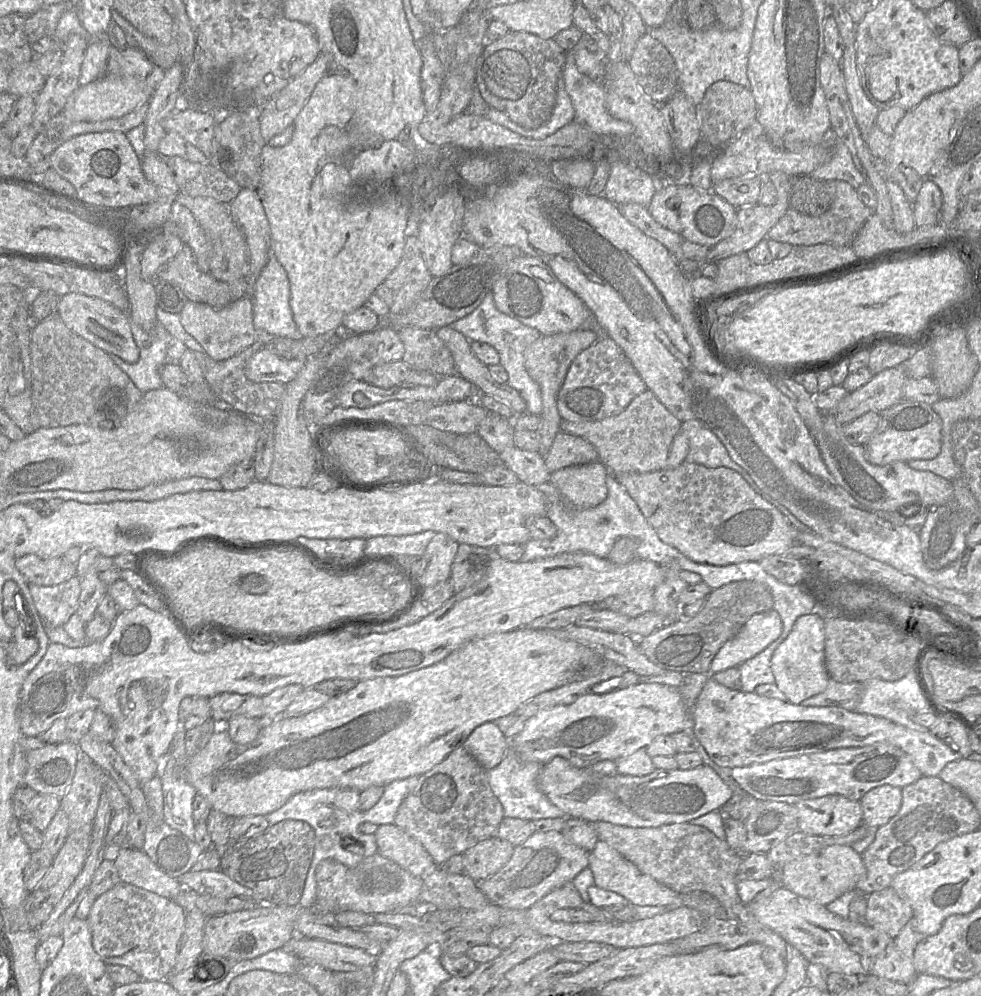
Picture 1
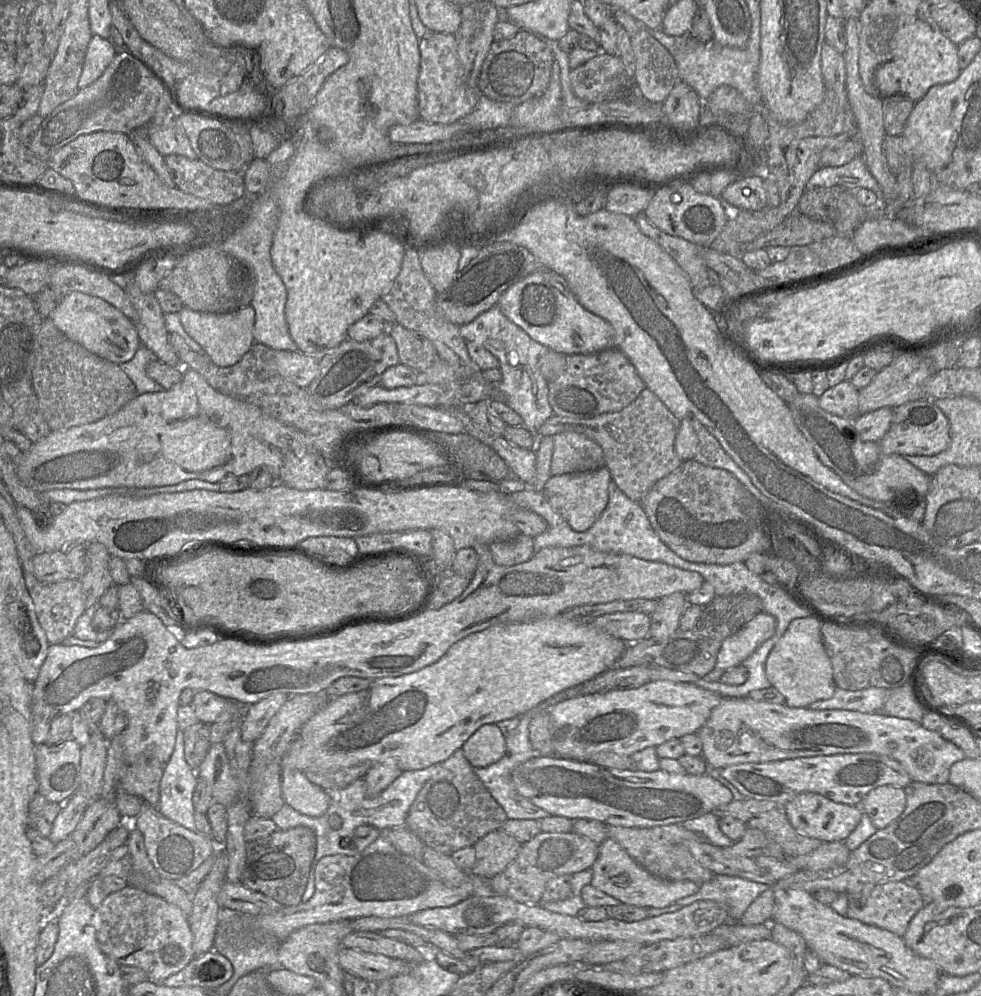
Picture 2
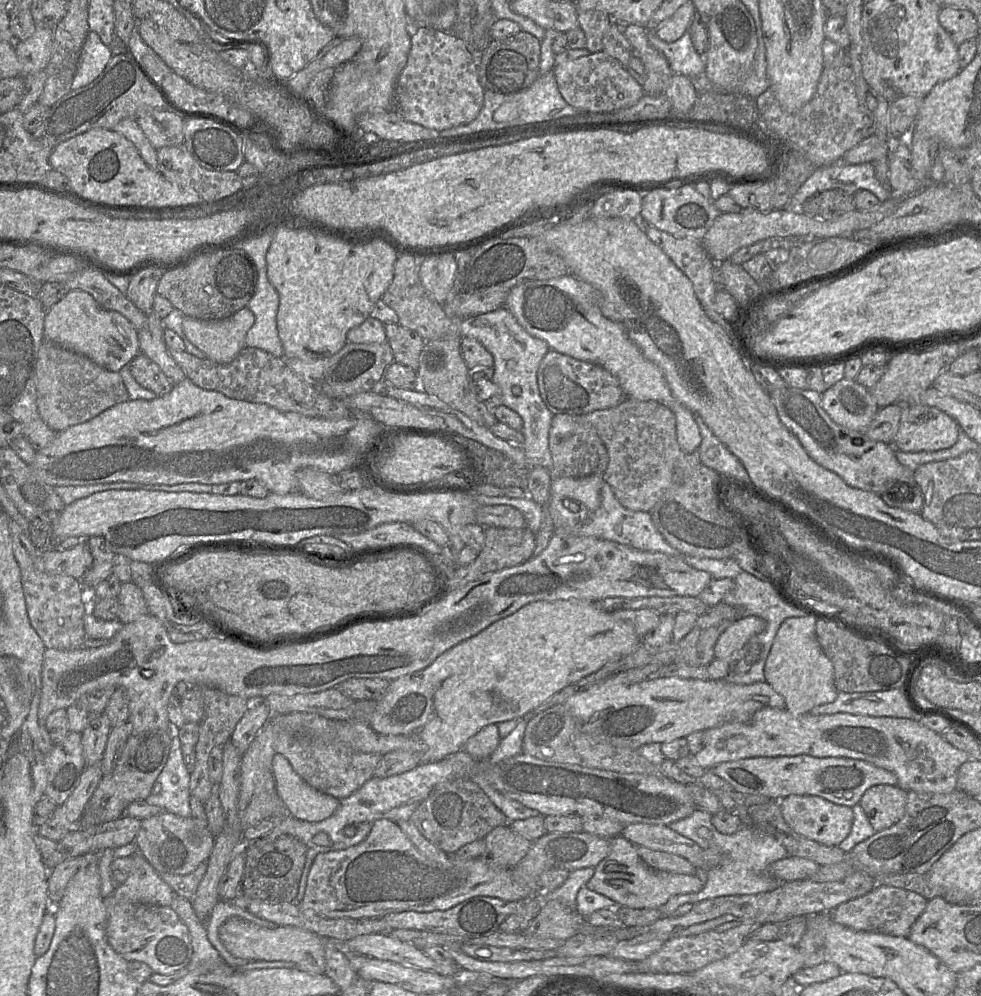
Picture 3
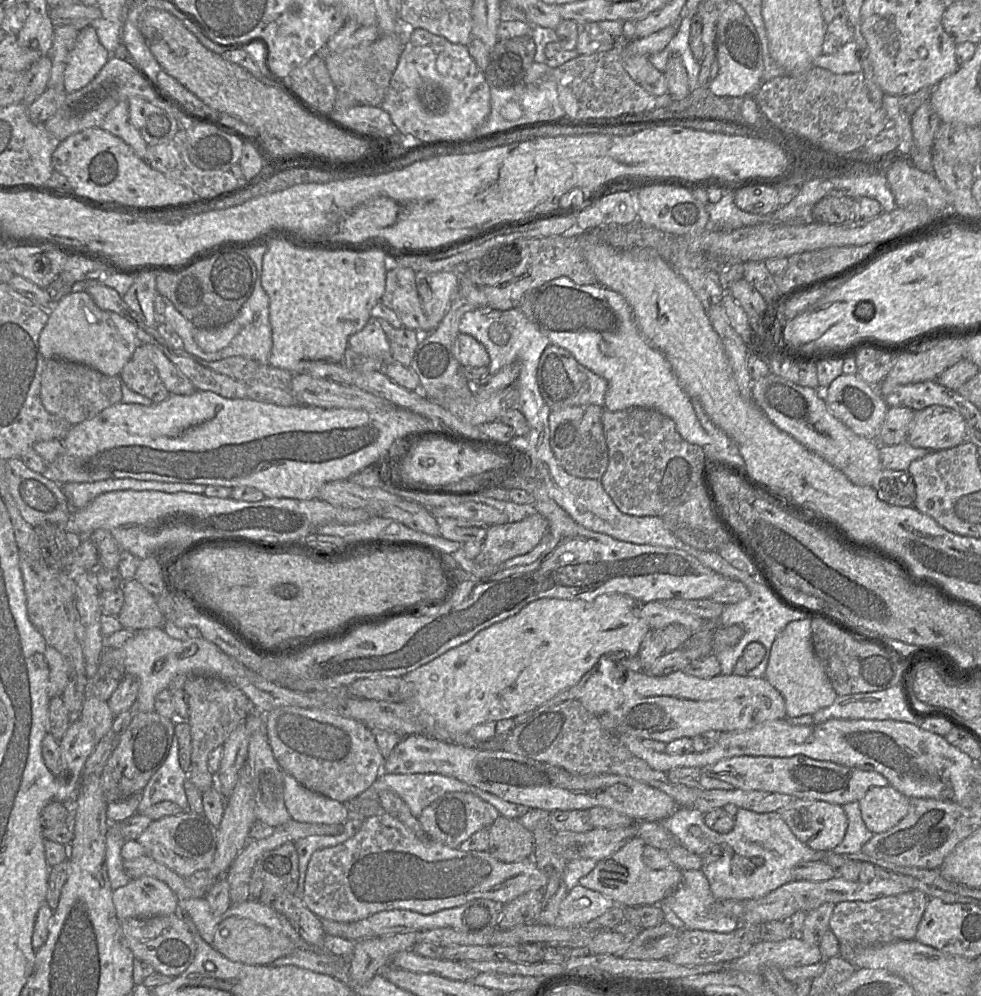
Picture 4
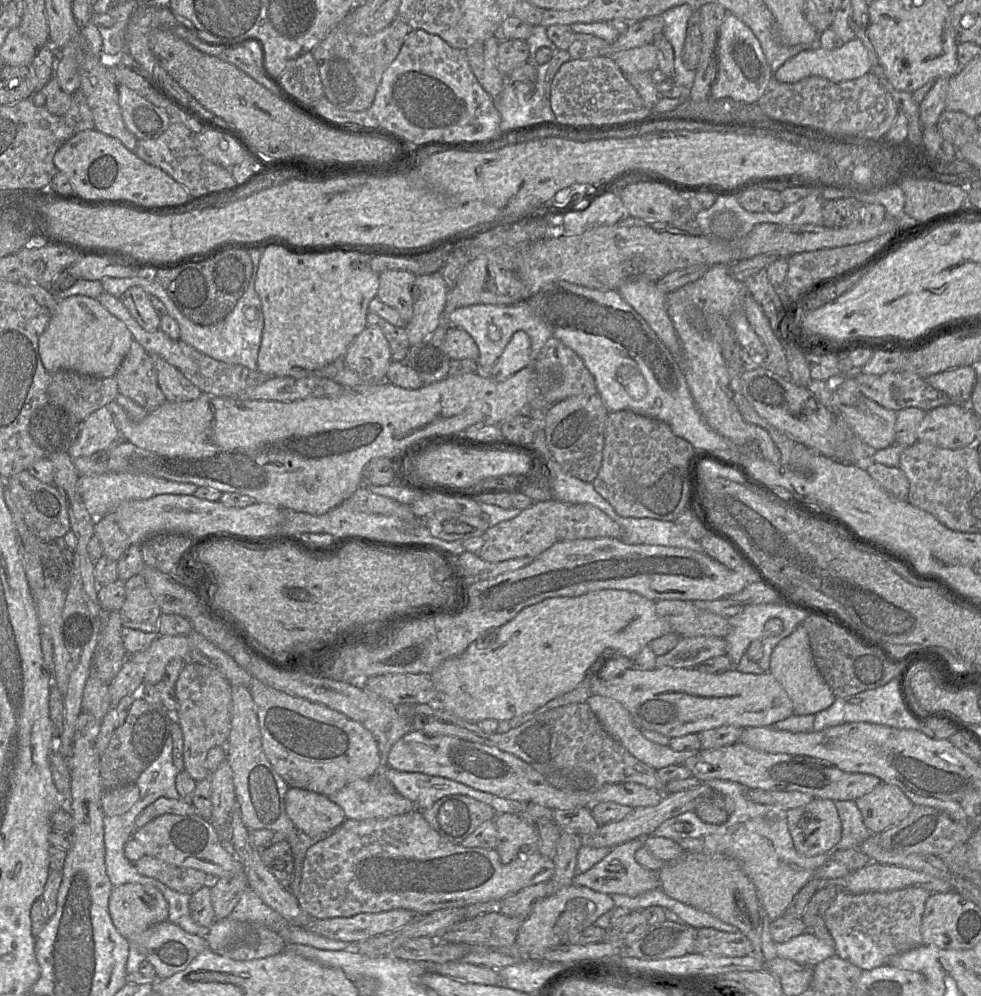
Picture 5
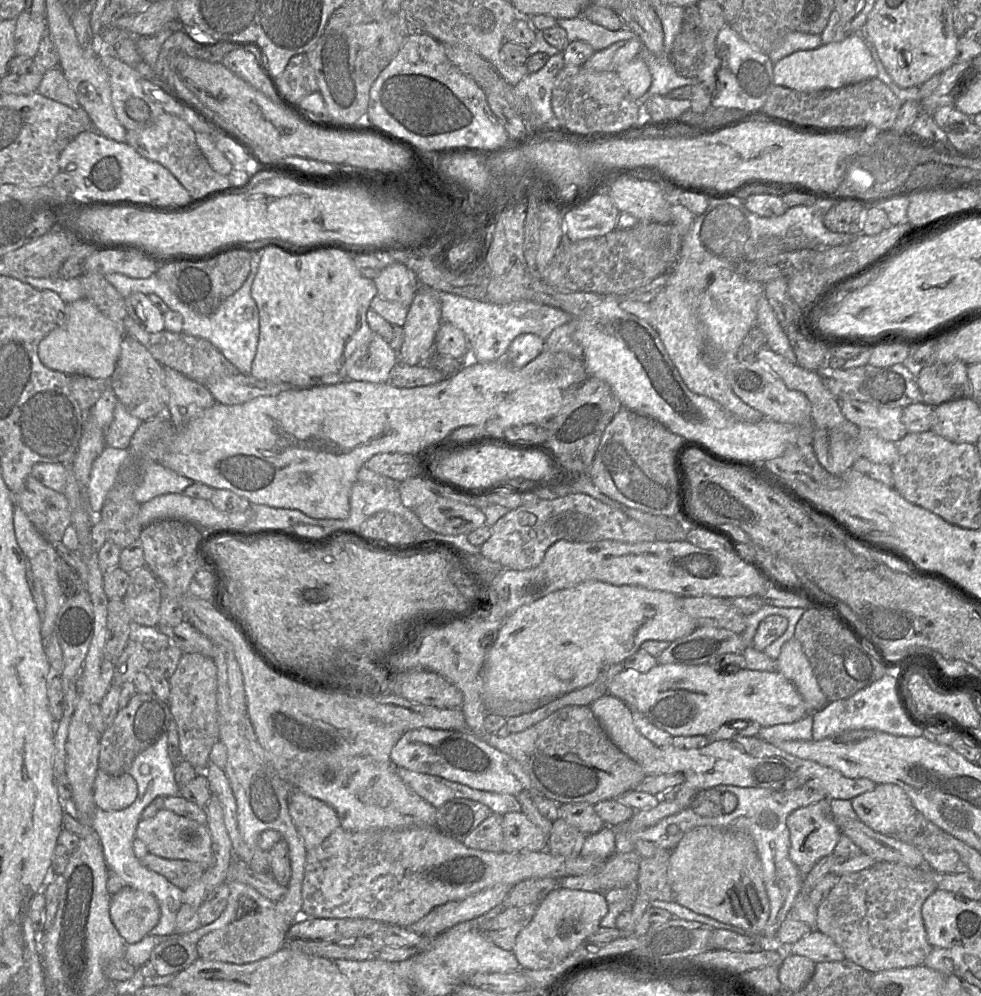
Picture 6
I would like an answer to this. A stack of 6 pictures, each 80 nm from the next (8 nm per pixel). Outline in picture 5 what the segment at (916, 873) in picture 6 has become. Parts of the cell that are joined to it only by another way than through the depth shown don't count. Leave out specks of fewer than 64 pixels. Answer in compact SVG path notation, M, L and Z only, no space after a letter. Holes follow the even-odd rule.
M905 888L863 894L852 894L842 889L838 890L823 916L826 927L834 939L836 954L864 971L888 964L900 953L922 945L922 915L925 903L931 894L933 893L922 888Z

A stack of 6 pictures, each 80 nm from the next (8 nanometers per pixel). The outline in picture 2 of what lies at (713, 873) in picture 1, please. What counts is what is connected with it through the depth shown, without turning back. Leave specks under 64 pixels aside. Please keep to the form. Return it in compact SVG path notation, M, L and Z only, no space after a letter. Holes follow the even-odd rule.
M680 824L655 826L652 828L629 828L614 825L608 826L608 838L615 840L636 862L652 875L670 881L692 881L699 885L709 881L714 874L703 867L681 843L684 840L701 839L695 832L686 830Z

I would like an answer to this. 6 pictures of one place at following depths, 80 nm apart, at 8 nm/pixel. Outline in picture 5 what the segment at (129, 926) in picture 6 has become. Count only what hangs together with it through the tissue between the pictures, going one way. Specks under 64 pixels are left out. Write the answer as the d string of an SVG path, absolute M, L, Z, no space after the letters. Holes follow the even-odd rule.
M127 883L113 886L109 914L118 932L127 940L168 918L168 903L154 886Z

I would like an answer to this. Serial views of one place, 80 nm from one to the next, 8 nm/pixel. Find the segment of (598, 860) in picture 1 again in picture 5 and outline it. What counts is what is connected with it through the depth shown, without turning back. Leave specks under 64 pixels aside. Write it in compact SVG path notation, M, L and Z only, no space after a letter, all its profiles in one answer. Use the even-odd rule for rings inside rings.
M636 838L612 848L605 858L588 871L577 873L572 884L608 895L623 894L630 897L658 888L658 872L643 867L635 859L636 852L643 846L644 838Z

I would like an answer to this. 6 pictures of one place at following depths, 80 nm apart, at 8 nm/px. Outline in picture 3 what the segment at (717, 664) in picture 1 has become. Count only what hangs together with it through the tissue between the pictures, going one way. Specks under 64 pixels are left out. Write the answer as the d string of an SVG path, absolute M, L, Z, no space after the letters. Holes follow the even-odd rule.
M757 616L742 617L730 625L718 638L714 656L718 659L729 659L731 655L743 646L756 634L766 628L766 621Z

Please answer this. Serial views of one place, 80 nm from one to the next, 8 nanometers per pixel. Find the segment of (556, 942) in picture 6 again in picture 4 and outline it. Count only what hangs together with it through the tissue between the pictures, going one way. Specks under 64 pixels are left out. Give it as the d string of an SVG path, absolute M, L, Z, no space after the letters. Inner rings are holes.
M577 885L568 891L567 896L562 901L558 916L554 921L554 927L586 926L615 905L616 903L611 898Z

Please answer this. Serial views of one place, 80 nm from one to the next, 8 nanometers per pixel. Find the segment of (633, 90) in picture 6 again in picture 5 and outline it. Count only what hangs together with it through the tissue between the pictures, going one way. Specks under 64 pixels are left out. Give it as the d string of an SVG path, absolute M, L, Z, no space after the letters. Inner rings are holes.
M653 43L618 52L612 57L625 75L645 71L652 73L658 69L657 49Z

